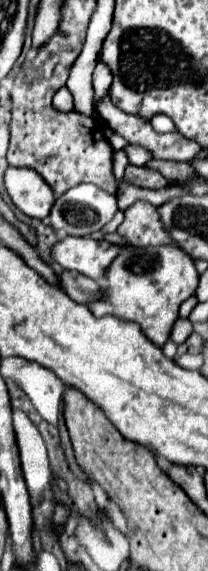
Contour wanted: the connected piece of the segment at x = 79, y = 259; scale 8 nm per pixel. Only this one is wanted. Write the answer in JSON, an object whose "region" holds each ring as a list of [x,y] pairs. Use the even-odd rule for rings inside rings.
{"region":[[[68,236],[54,246],[52,256],[62,268],[76,270],[96,282],[102,282],[108,266],[118,256],[118,246],[106,240],[96,242],[92,238]]]}

